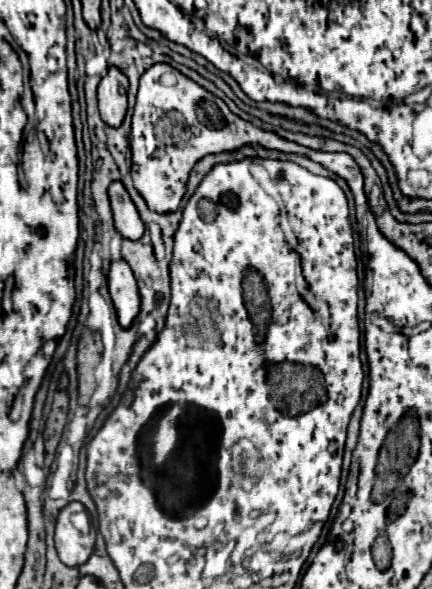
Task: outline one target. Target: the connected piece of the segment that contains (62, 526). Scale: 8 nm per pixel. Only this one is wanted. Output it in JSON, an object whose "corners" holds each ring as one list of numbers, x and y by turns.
{"corners":[[68,503,64,509,60,509,56,517,56,551,58,557,64,565,68,567,80,567,82,563,88,561,92,549,94,549,94,539,96,533,80,533,72,523,70,515,76,511,84,511,82,503]]}

